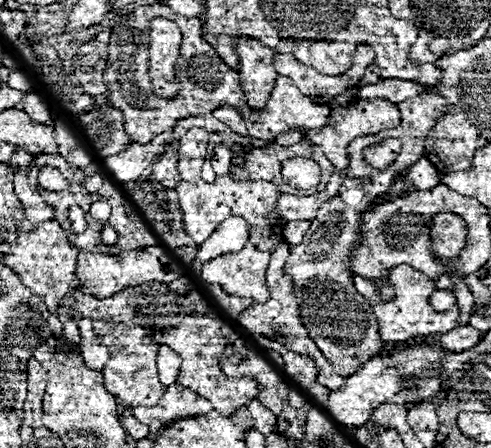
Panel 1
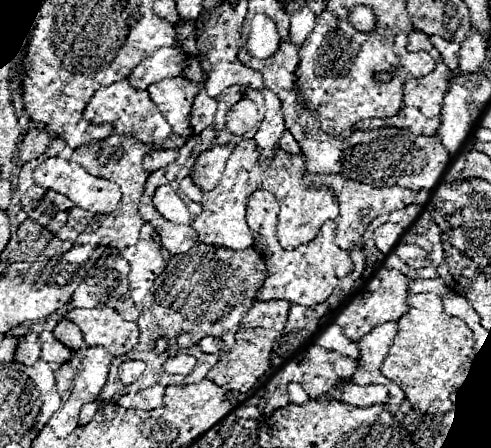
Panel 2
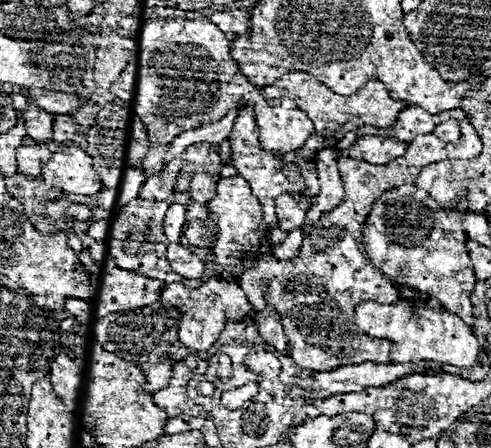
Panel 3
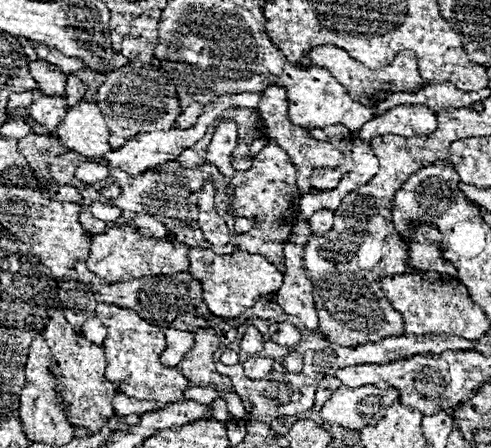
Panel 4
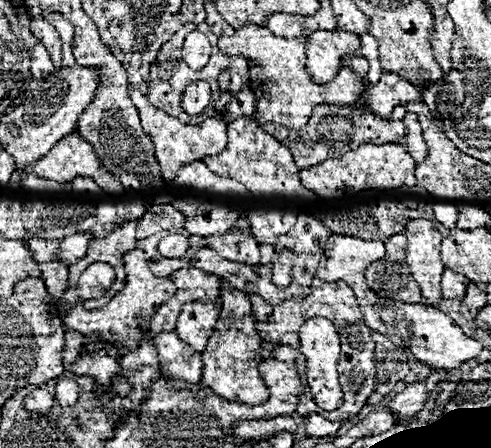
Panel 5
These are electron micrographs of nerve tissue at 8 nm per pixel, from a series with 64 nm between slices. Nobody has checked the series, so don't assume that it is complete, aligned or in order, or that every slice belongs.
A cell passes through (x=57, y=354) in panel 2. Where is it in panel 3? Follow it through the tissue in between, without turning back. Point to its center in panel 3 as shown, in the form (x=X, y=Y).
(x=30, y=158)

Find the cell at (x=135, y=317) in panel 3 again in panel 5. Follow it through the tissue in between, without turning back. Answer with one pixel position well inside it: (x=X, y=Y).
(x=334, y=130)

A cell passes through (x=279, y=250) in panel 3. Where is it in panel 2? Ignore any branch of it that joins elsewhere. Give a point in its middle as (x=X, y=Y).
(x=288, y=142)

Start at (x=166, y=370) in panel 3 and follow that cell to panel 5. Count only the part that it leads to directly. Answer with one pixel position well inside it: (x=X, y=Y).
(x=325, y=48)

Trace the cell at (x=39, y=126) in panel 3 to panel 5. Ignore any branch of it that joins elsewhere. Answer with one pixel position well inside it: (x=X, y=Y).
(x=489, y=317)

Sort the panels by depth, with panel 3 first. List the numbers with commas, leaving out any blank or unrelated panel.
3, 4, 1, 2, 5

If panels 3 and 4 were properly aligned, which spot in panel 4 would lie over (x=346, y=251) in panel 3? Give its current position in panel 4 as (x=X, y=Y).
(x=374, y=223)

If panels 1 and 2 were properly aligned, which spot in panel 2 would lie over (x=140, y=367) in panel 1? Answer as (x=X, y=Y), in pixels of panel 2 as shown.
(x=321, y=360)

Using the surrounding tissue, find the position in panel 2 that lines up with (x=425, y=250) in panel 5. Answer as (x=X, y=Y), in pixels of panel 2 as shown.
(x=112, y=332)

